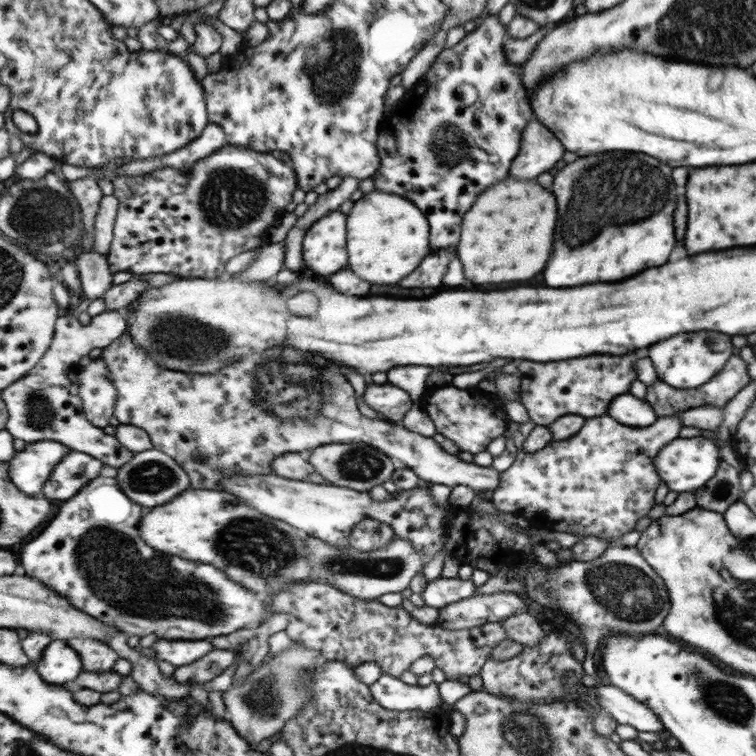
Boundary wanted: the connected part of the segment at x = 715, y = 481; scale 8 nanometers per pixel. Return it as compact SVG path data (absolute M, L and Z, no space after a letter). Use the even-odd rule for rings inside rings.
M722 461L714 478L693 492L697 506L723 513L735 502L742 501L745 493L741 490L740 475L736 468Z

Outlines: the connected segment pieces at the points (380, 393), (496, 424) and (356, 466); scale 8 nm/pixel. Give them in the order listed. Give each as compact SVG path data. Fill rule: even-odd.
M368 384L362 398L370 408L384 414L390 422L402 422L412 408L411 394L392 384Z
M454 386L440 388L426 400L426 412L430 414L436 427L436 433L444 435L454 442L463 452L473 455L486 451L486 447L494 438L506 433L506 412L502 401L496 394L488 394L476 388L476 404L472 390L460 390Z
M357 442L350 444L327 444L310 451L310 464L324 480L334 486L351 488L358 492L369 492L374 486L384 484L394 473L392 460L373 446Z

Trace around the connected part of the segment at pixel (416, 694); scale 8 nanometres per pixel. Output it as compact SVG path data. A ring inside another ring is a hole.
M383 675L369 686L370 693L384 708L393 711L434 711L440 710L447 719L452 708L439 696L439 686L432 682L429 685L410 685L389 675Z

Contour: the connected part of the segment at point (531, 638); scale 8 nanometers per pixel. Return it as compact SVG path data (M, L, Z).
M523 610L503 620L501 624L506 631L508 639L519 642L524 647L527 647L537 645L545 632L536 619L534 614L532 615L528 610Z

